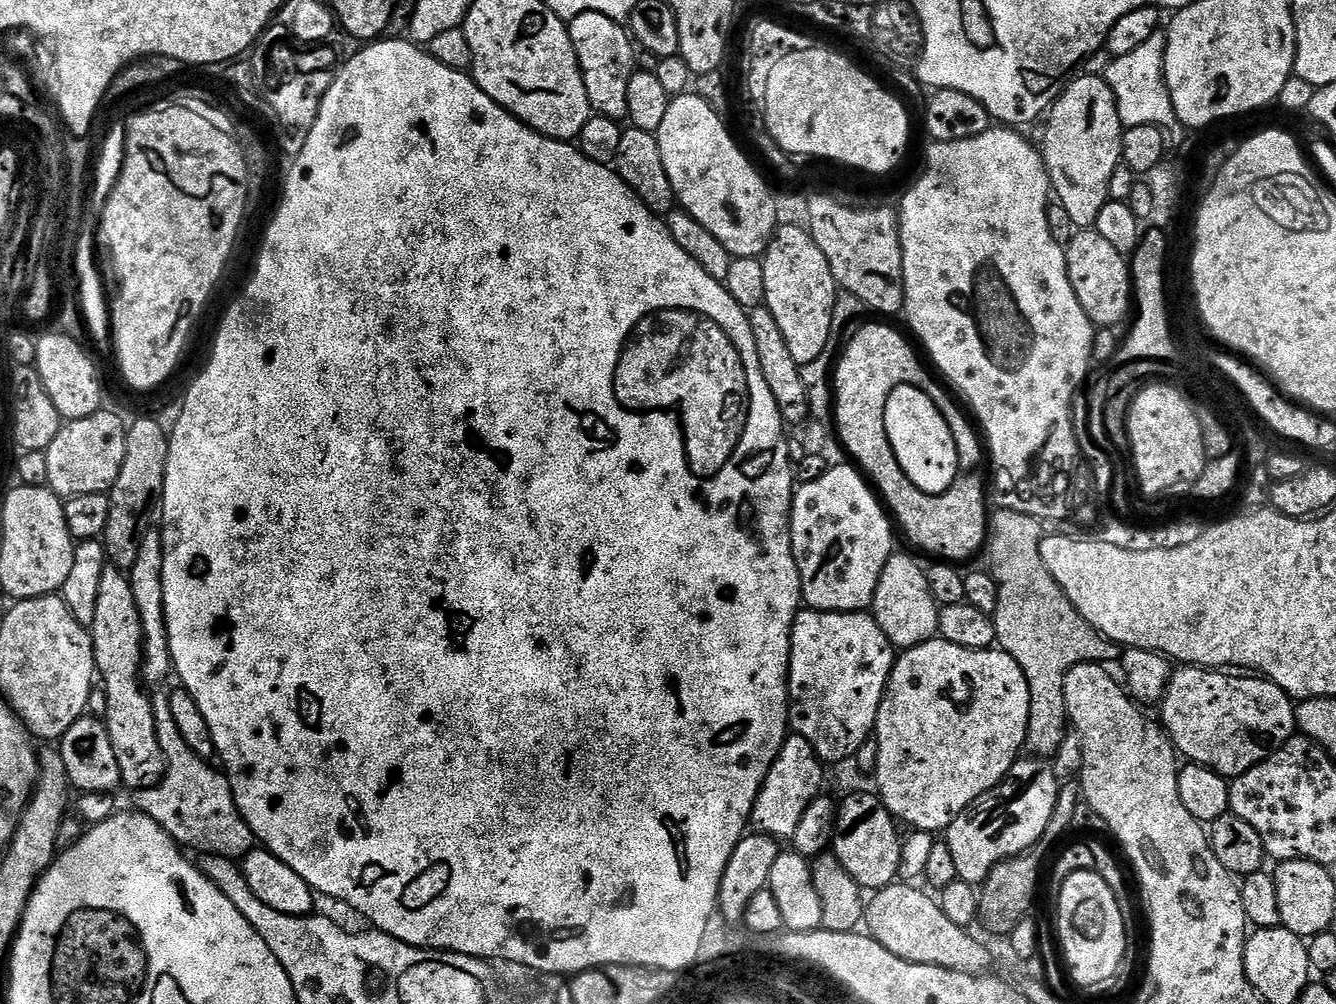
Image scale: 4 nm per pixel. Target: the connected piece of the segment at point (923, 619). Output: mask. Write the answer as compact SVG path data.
M894 554L890 562L886 562L886 570L882 570L882 578L878 582L876 597L870 609L876 617L882 634L897 650L916 648L920 644L933 639L938 633L940 608L930 594L928 577L925 569L912 556Z

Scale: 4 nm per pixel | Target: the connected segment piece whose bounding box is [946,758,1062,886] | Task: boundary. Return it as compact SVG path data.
M1032 758L1024 759L1017 759L1007 777L995 788L978 797L975 804L971 804L962 814L958 814L958 818L954 818L954 822L946 830L946 842L954 858L956 879L973 886L983 885L994 866L998 866L1003 860L1012 860L1023 852L1029 852L1040 841L1042 834L1046 834L1046 826L1050 826L1050 818L1056 809L1062 784L1056 780L1051 763L1037 762Z

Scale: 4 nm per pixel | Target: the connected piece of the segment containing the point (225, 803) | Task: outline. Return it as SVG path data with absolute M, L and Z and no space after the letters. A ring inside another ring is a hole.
M167 695L152 696L154 722L158 732L158 746L162 748L166 770L164 779L155 788L143 789L136 800L135 807L145 812L170 838L185 849L193 848L196 854L209 852L215 856L225 856L227 860L239 861L253 851L254 837L250 826L242 818L230 790L230 782L223 771L216 772L209 761L201 759L186 746L186 740L174 723L170 714Z

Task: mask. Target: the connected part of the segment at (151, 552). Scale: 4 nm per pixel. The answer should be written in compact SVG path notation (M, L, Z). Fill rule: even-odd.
M145 531L140 540L138 558L130 570L134 602L138 606L141 628L144 631L144 663L142 676L149 685L160 684L173 671L172 655L168 645L168 627L164 617L164 595L162 594L162 562L164 561L164 537L159 531Z

